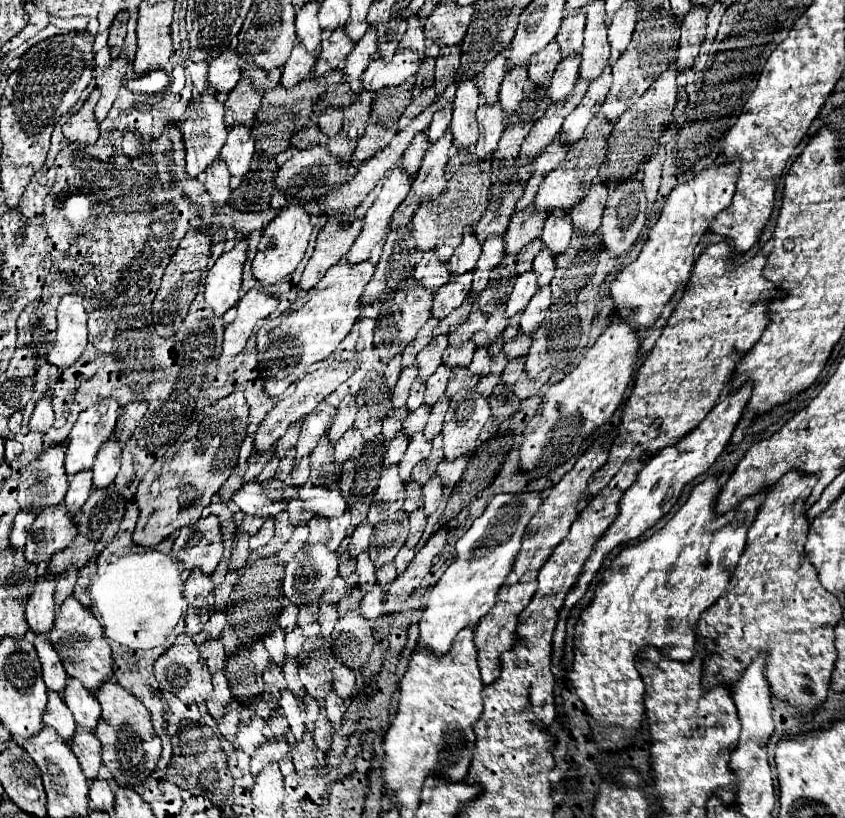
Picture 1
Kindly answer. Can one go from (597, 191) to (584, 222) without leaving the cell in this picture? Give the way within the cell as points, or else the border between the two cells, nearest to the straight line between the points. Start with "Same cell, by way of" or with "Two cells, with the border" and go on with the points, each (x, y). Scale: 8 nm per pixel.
Same cell, by way of (590, 207)

